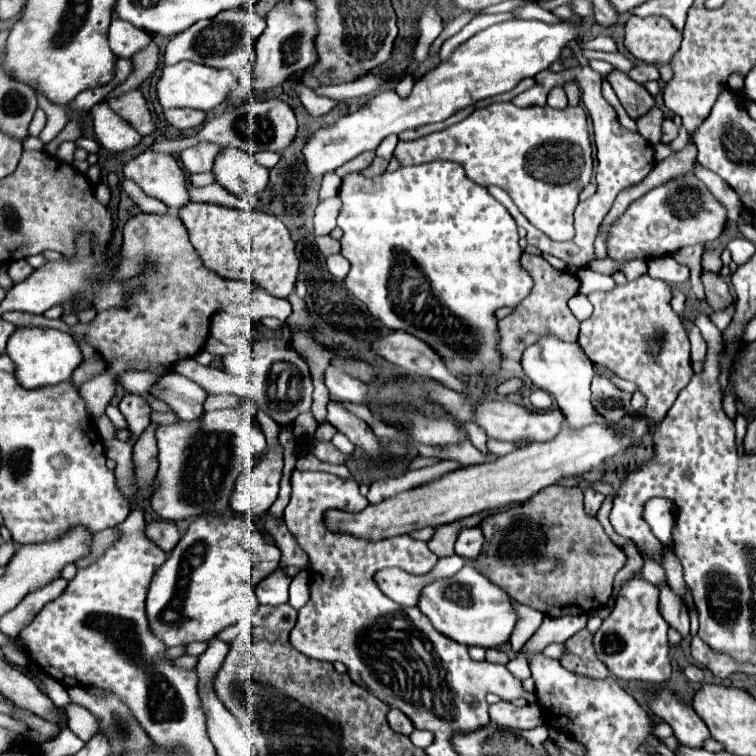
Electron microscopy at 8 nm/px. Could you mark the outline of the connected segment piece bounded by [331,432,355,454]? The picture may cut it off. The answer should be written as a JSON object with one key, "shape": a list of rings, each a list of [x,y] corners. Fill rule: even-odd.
{"shape":[[[336,432],[334,437],[331,440],[331,443],[339,449],[341,452],[350,454],[354,451],[354,446],[353,444],[344,436],[344,434],[340,432]]]}

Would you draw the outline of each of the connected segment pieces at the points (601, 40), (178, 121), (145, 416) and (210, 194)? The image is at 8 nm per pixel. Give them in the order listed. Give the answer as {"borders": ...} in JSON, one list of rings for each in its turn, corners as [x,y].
{"borders":[[[[598,36],[595,39],[584,43],[584,45],[582,44],[581,48],[608,52],[608,53],[618,52],[616,43],[611,37],[608,36]]],[[[170,108],[170,110],[164,110],[164,116],[178,130],[196,128],[206,120],[206,112],[192,110],[192,108]]],[[[126,394],[120,402],[120,412],[124,414],[128,428],[132,430],[132,440],[138,438],[138,434],[150,424],[150,402],[142,396],[134,396],[134,394]]],[[[186,182],[186,190],[192,202],[210,202],[210,204],[220,204],[228,208],[246,208],[246,204],[238,196],[228,194],[228,190],[224,190],[216,182],[208,186],[192,186],[190,182]]]]}

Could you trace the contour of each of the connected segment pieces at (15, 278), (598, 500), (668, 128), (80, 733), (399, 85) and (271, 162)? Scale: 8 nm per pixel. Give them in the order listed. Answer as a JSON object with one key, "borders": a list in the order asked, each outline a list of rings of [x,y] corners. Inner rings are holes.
{"borders":[[[[18,260],[18,262],[12,262],[10,268],[8,268],[8,274],[12,278],[12,282],[22,282],[26,276],[30,276],[34,272],[34,268],[26,262],[26,260]]],[[[592,489],[584,490],[584,509],[590,516],[596,516],[600,509],[605,496],[601,493],[595,492]]],[[[664,118],[664,124],[662,124],[662,142],[666,144],[672,142],[678,136],[678,126],[674,124],[672,118]]],[[[78,704],[66,706],[66,714],[68,714],[68,728],[84,742],[88,742],[88,738],[92,738],[92,734],[96,734],[100,728],[98,718]]],[[[405,73],[400,77],[400,80],[396,82],[395,91],[398,93],[399,96],[405,98],[411,93],[413,85],[414,81],[412,76]]],[[[258,152],[258,160],[256,162],[260,162],[260,166],[270,170],[270,168],[276,166],[278,160],[280,160],[280,154],[276,154],[276,152]]]]}

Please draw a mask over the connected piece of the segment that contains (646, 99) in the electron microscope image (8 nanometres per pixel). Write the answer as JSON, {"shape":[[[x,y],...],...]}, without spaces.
{"shape":[[[614,70],[610,76],[608,76],[614,92],[618,94],[620,98],[620,104],[624,106],[624,110],[628,112],[628,116],[632,120],[638,120],[640,116],[648,114],[656,104],[654,104],[654,98],[648,94],[648,90],[640,84],[636,84],[628,74],[620,72],[620,70]]]}

